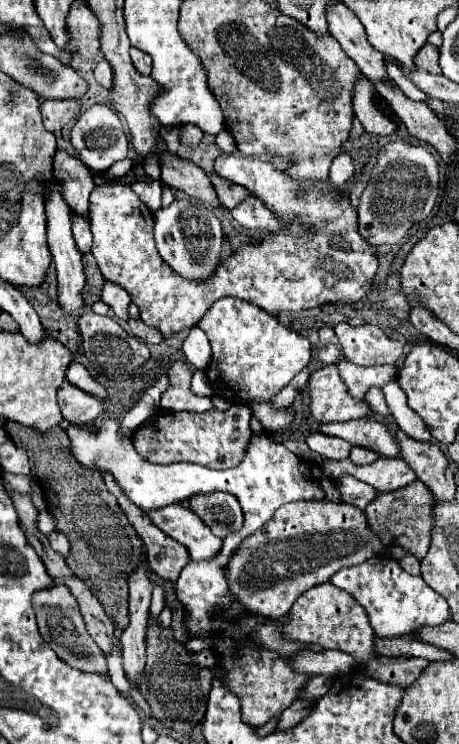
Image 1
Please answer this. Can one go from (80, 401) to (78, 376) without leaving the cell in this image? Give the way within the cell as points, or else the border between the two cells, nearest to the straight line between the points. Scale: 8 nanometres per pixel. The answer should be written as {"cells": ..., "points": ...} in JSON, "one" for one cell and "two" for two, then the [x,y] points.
{"cells":"two","points":[[65,381],[70,382],[73,386],[77,386],[77,388],[87,392],[87,394],[103,399],[105,403]]}

